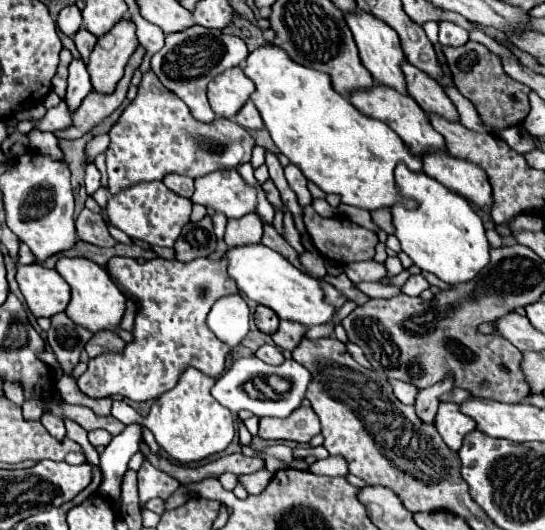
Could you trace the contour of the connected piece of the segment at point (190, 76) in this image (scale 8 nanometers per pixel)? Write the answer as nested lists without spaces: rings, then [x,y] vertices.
[[[200,25],[190,27],[188,31],[180,31],[176,35],[166,35],[164,47],[152,55],[152,71],[158,75],[160,83],[180,97],[188,107],[194,119],[202,123],[212,123],[216,113],[210,109],[206,99],[206,85],[222,71],[238,67],[248,57],[246,43],[234,35],[224,35],[222,31],[212,31]]]

